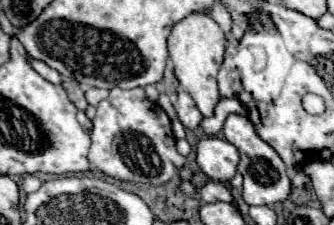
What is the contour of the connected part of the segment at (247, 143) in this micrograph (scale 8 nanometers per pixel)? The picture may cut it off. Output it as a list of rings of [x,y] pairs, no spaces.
[[[230,114],[224,122],[224,136],[230,144],[234,144],[240,152],[240,164],[238,164],[238,172],[244,176],[244,190],[242,190],[242,198],[246,204],[274,204],[274,202],[282,202],[288,198],[290,194],[290,178],[288,178],[288,170],[282,162],[282,158],[278,156],[278,152],[264,142],[256,130],[254,124],[246,118],[246,116],[238,116],[238,114]]]

